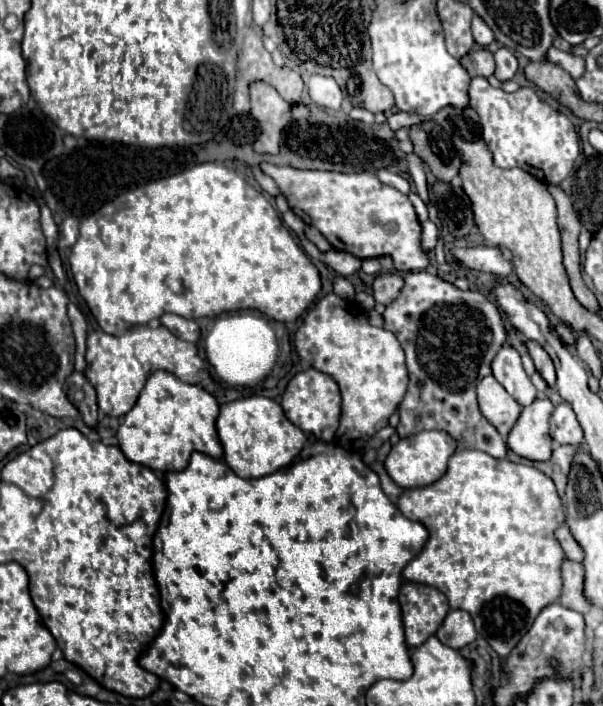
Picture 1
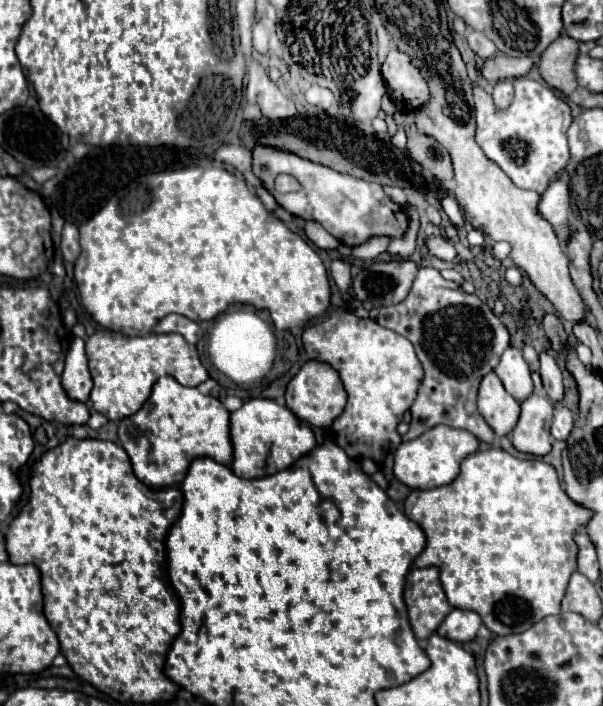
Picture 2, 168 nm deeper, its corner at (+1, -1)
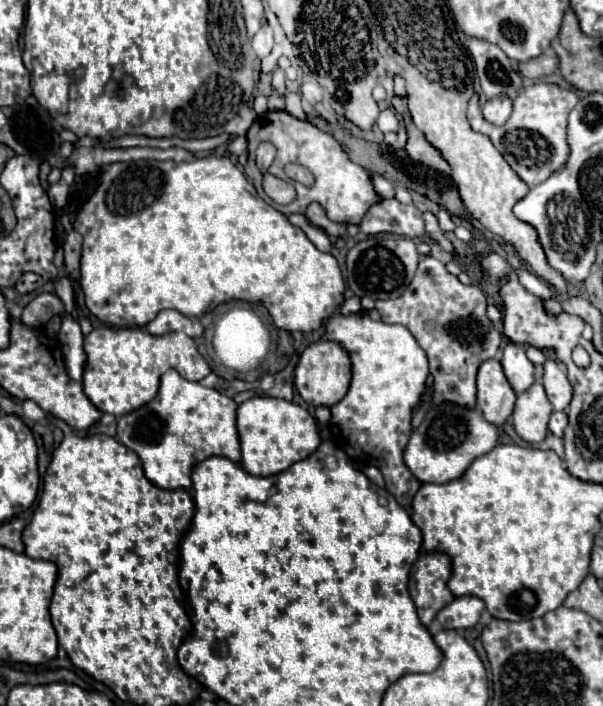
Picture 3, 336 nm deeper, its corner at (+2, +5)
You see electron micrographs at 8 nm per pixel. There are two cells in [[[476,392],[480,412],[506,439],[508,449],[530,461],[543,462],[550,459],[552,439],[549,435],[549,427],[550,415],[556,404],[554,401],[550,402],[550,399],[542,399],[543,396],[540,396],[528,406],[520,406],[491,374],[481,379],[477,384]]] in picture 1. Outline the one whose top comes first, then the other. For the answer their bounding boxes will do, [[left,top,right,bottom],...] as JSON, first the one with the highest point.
[[476,374,523,439],[506,396,556,462]]

